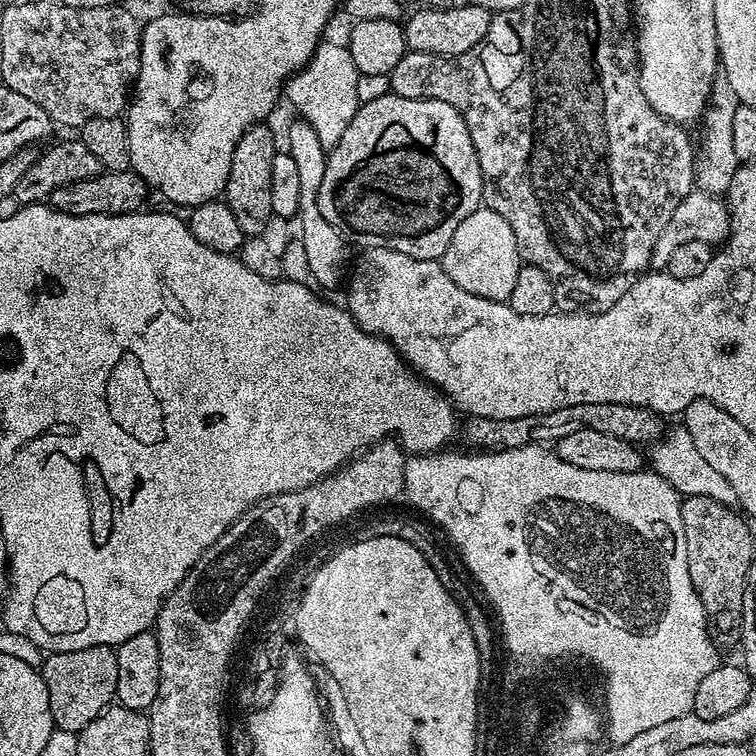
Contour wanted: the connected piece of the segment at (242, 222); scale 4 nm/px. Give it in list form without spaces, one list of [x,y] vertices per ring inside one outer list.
[[[261,122],[250,126],[238,138],[238,146],[234,146],[234,154],[230,158],[230,174],[222,196],[230,206],[238,226],[242,226],[245,237],[265,235],[268,220],[273,219],[270,206],[270,166],[274,166],[274,158],[278,151],[276,136],[268,129],[267,123]]]

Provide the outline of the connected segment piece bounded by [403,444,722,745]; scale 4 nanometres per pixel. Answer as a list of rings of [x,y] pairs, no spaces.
[[[530,444],[518,449],[495,451],[473,451],[473,456],[463,456],[460,452],[441,450],[435,454],[412,454],[404,461],[403,495],[420,512],[425,512],[446,535],[452,539],[454,547],[460,551],[470,575],[476,579],[478,587],[484,591],[486,599],[496,611],[495,619],[509,628],[508,641],[524,652],[582,652],[586,662],[600,668],[604,675],[604,692],[608,695],[608,716],[606,712],[606,736],[613,745],[626,743],[647,729],[653,729],[661,722],[681,718],[691,713],[694,690],[698,682],[722,663],[722,656],[716,653],[712,641],[708,617],[690,582],[690,570],[686,558],[686,534],[682,534],[681,495],[657,472],[641,470],[630,474],[614,474],[610,470],[578,470],[570,462],[562,462],[555,451],[539,444]]]

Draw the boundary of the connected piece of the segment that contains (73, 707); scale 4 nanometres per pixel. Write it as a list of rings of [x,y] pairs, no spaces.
[[[103,644],[86,650],[54,652],[44,657],[42,675],[50,694],[52,723],[59,731],[79,733],[115,701],[118,658],[115,647]]]

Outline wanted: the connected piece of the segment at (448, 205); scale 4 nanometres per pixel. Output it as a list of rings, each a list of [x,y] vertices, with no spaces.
[[[387,94],[375,98],[372,102],[361,103],[360,109],[350,118],[350,126],[342,138],[328,152],[326,162],[326,174],[322,174],[322,186],[318,190],[316,205],[322,210],[322,218],[330,222],[339,232],[344,233],[349,241],[360,243],[364,248],[388,247],[390,250],[398,250],[398,254],[410,254],[410,258],[419,260],[440,260],[446,254],[446,246],[450,246],[450,238],[454,238],[454,230],[463,222],[475,208],[481,207],[484,195],[484,179],[478,166],[478,158],[474,150],[474,142],[470,138],[470,130],[466,130],[466,122],[450,106],[441,100],[415,100],[414,98],[402,98]]]

